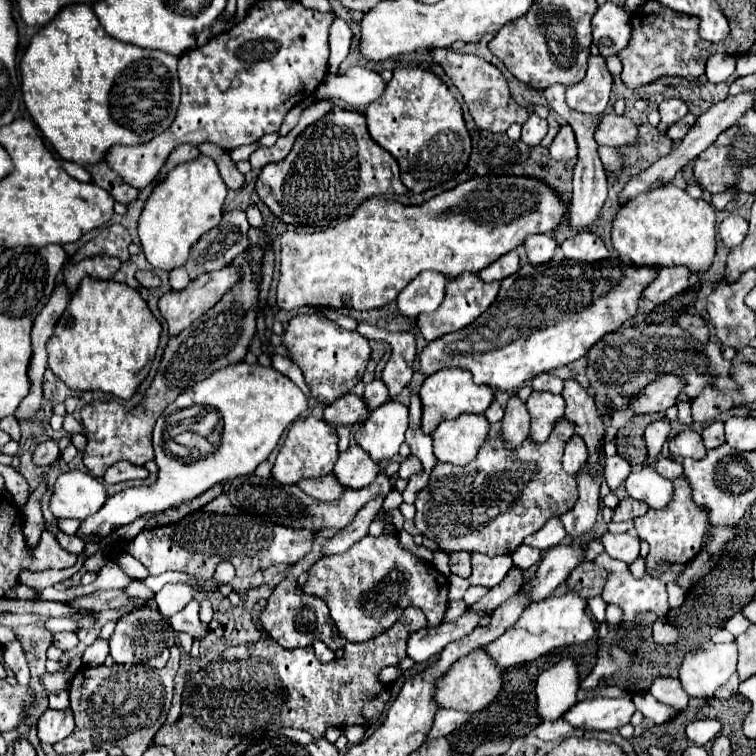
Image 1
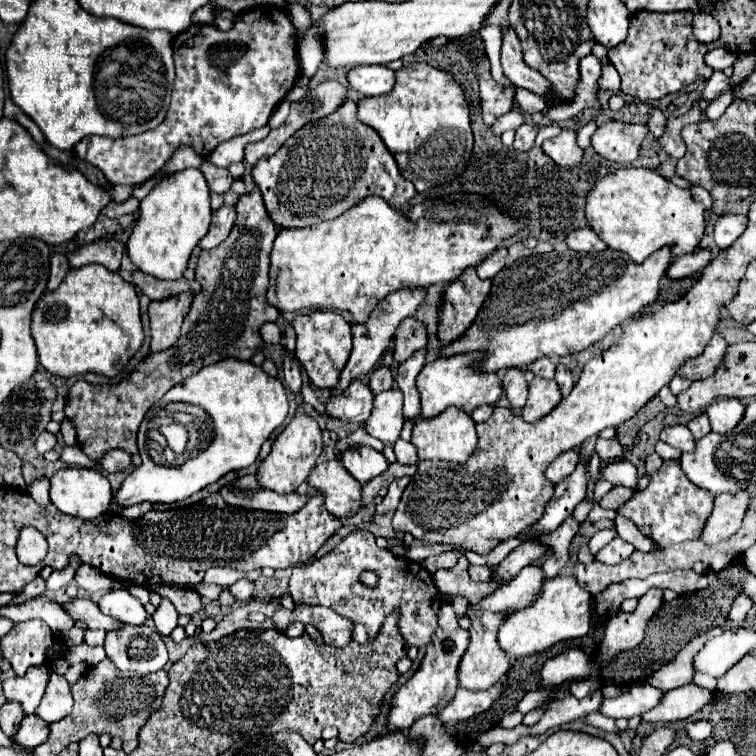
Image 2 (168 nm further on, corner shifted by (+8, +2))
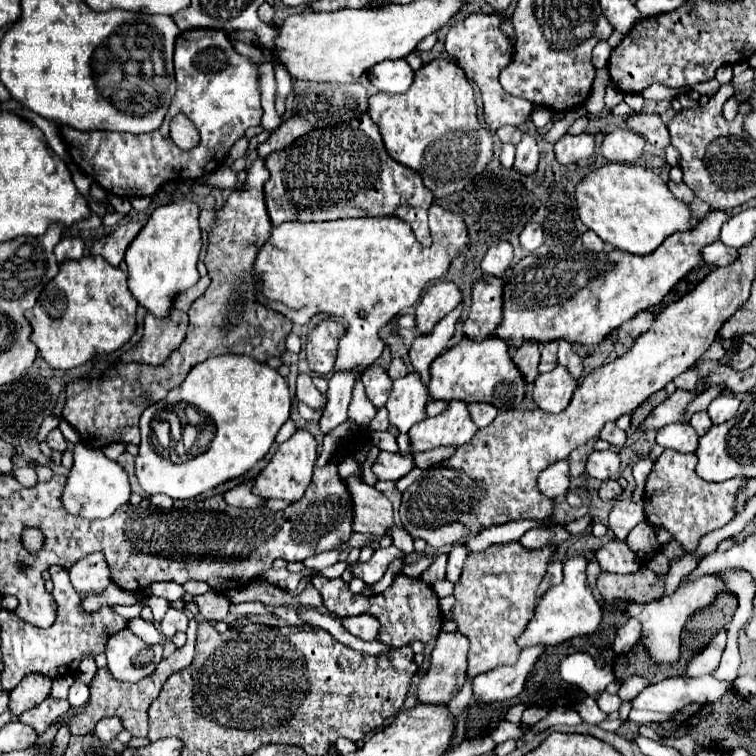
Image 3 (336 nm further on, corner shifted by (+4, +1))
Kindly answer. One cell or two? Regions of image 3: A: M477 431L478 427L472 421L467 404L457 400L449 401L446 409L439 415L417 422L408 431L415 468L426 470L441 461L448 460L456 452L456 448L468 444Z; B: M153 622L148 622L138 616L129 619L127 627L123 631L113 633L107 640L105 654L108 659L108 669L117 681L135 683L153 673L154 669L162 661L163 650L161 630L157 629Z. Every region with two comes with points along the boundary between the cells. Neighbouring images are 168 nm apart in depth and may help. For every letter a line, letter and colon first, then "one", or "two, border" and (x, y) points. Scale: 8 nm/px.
A: two, border (455, 448), (437, 447), (413, 453)
B: two, border (125, 628), (148, 644), (161, 643)

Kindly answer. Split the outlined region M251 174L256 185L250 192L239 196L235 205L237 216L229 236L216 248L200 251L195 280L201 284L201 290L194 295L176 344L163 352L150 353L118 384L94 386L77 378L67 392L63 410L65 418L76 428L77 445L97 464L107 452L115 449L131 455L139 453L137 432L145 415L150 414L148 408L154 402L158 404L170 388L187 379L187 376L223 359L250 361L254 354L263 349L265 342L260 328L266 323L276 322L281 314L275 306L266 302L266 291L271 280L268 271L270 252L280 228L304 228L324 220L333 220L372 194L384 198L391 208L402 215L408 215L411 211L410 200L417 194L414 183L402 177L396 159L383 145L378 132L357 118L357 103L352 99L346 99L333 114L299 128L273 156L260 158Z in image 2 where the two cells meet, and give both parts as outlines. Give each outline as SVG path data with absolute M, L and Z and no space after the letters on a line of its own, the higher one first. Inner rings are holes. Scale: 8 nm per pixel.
M346 99L333 114L299 128L273 156L260 158L251 174L263 196L268 215L279 228L304 228L333 220L372 194L384 198L402 215L408 215L410 200L417 194L414 183L402 177L396 159L383 145L378 132L357 118L357 103L352 99Z
M257 185L239 196L235 209L236 220L226 240L216 248L200 251L195 280L201 284L201 290L194 295L176 344L163 352L150 353L118 384L94 386L77 378L67 392L63 410L65 418L76 428L77 445L97 464L107 452L115 449L131 455L139 453L137 432L145 415L150 414L148 408L154 402L158 404L170 388L187 376L223 359L250 361L263 349L265 342L260 328L266 323L276 322L281 314L266 302L271 280L268 271L270 252L280 228L268 215Z

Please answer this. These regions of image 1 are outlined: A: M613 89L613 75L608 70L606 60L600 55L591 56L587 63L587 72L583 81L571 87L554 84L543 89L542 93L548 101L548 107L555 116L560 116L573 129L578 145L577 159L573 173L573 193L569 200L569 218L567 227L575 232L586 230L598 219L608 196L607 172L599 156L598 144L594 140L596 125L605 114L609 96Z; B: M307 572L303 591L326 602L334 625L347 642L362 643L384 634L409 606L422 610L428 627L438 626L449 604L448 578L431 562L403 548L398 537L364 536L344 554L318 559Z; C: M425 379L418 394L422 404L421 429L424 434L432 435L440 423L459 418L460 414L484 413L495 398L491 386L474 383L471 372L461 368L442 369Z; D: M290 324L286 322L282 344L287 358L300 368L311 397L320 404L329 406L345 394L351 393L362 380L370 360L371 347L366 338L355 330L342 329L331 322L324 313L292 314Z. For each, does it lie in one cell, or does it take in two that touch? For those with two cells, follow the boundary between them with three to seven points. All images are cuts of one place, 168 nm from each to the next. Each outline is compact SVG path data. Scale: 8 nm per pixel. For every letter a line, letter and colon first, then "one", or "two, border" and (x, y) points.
A: two, border (566, 87), (564, 100), (572, 109), (599, 117)
B: one
C: one
D: one

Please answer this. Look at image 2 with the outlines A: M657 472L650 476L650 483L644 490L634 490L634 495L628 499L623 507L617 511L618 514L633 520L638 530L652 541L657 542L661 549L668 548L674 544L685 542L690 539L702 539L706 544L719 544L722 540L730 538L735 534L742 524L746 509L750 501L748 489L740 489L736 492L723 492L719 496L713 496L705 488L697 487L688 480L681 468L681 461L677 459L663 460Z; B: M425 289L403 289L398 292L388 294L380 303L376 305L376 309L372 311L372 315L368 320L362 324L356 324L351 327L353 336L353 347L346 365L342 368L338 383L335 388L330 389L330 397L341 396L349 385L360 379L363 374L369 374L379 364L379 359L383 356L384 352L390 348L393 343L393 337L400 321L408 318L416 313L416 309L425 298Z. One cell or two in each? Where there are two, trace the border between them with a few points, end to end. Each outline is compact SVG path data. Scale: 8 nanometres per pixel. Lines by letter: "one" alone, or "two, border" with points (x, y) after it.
A: two, border (715, 497), (713, 499), (712, 511), (700, 532), (701, 538)
B: one

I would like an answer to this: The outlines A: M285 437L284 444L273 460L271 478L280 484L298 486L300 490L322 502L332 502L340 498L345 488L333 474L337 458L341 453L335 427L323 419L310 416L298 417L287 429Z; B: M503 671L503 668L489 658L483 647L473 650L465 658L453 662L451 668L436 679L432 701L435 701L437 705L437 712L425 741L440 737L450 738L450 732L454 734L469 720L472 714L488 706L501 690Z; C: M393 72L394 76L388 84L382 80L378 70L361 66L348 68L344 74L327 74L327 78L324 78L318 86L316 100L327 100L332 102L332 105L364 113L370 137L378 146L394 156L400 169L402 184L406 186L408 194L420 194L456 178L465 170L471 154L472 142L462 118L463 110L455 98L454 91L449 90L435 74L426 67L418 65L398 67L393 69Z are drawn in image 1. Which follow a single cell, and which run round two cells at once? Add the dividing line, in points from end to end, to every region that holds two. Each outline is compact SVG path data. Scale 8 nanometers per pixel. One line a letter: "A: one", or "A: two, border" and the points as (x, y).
A: two, border (332, 473), (303, 478), (294, 484)
B: two, border (437, 709), (445, 707), (463, 710), (471, 714)
C: two, border (386, 84), (383, 92), (362, 112)

